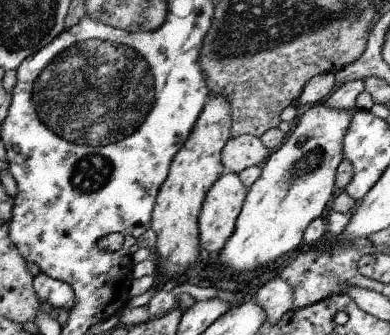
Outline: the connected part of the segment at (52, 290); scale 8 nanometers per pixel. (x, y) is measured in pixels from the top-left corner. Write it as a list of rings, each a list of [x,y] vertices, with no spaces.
[[[39,273],[33,278],[33,287],[37,297],[42,303],[48,303],[51,307],[60,307],[64,310],[71,310],[75,305],[76,297],[72,287],[65,282]]]

